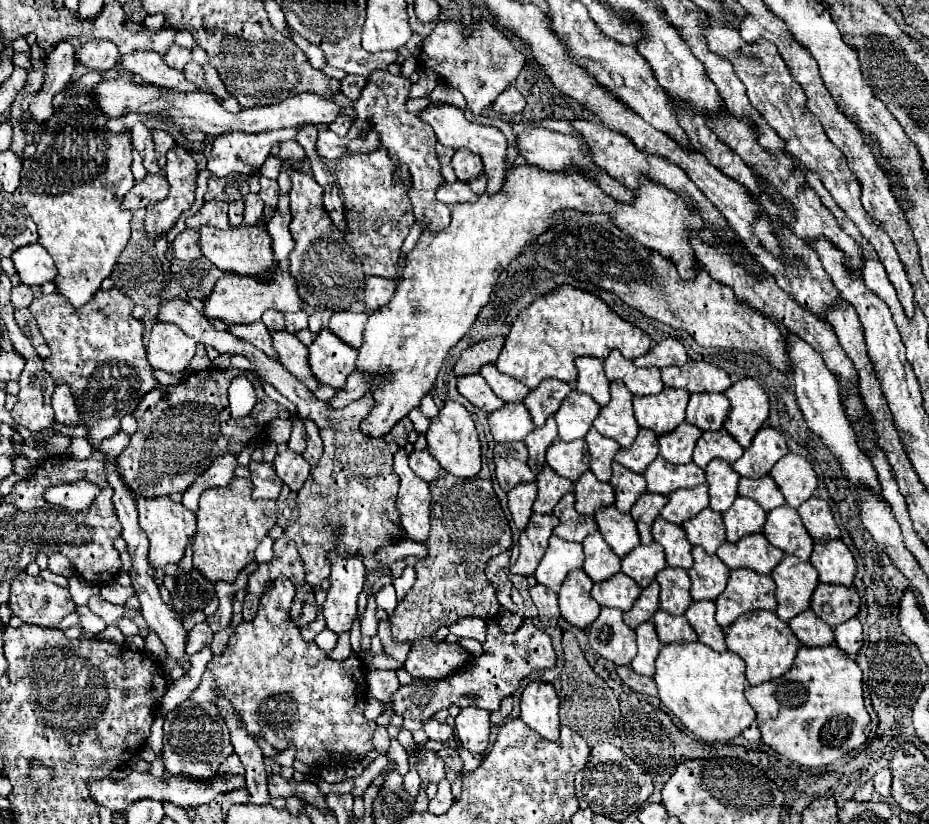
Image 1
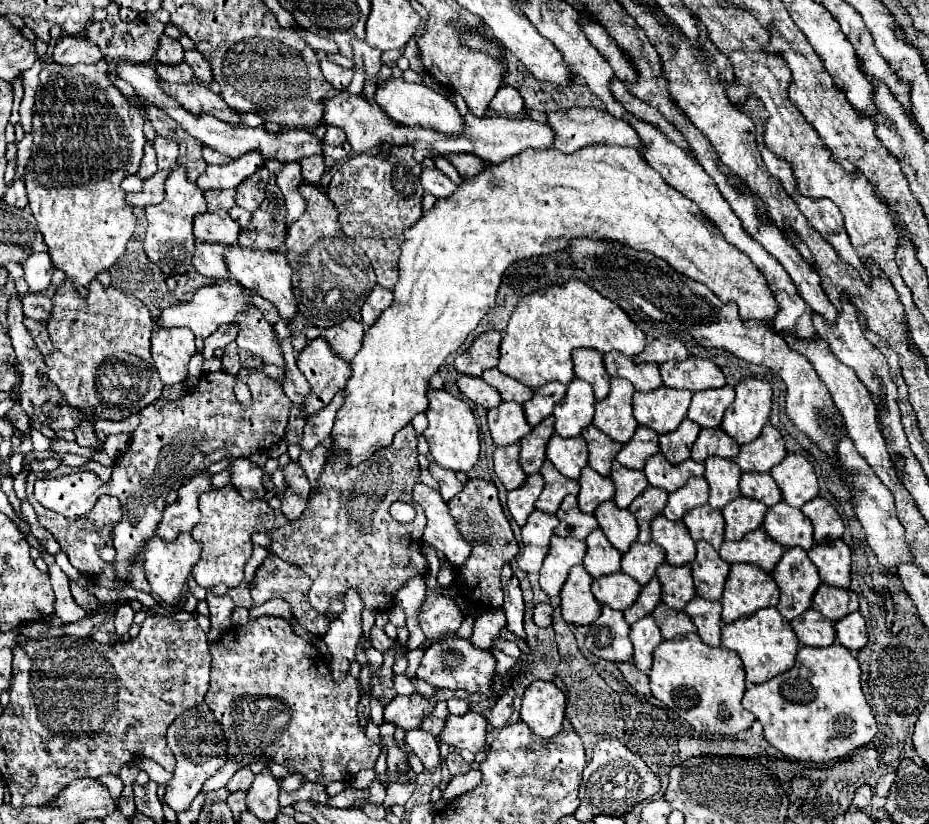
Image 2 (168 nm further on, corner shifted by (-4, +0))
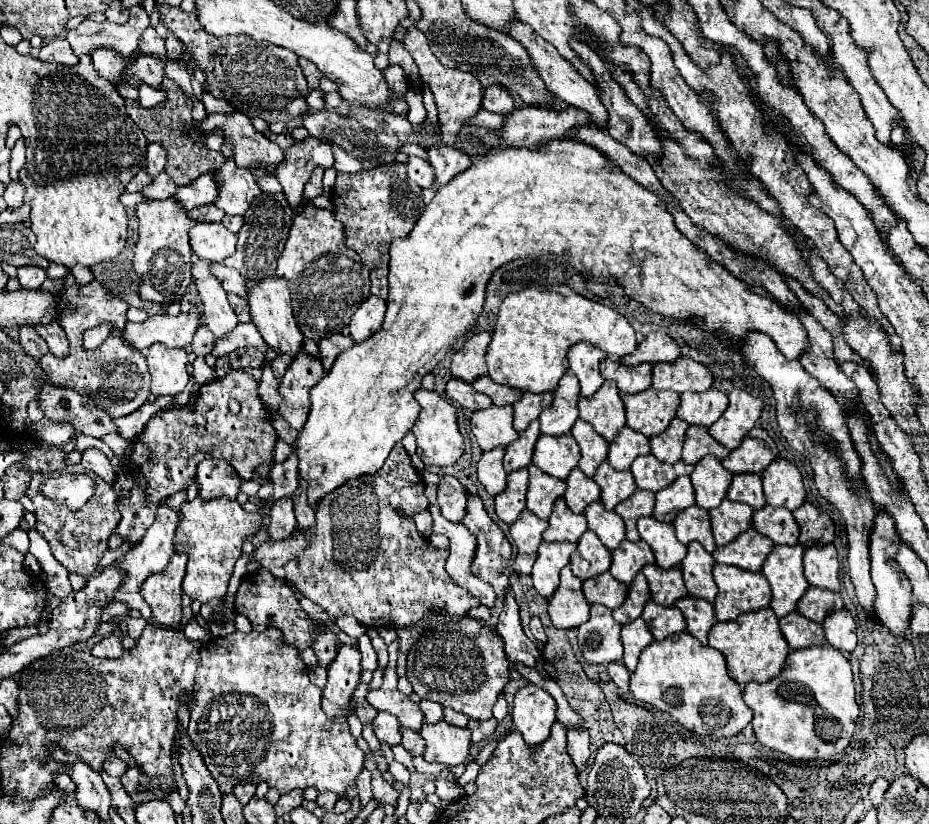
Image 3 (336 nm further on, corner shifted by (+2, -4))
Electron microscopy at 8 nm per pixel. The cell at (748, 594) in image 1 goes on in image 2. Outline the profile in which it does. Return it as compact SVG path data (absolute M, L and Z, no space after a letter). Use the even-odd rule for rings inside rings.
M732 564L724 586L722 620L726 624L736 622L742 616L750 616L760 608L776 606L780 600L780 588L774 578L754 564Z

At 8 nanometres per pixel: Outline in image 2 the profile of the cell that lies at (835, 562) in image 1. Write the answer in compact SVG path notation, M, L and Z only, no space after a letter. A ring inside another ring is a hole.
M842 540L816 544L808 552L808 556L816 564L824 584L838 588L850 586L850 548Z

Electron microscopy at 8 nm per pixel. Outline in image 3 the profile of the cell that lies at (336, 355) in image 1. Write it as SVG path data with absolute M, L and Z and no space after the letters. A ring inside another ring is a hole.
M300 352L286 374L280 378L278 392L282 396L278 414L296 430L302 430L310 412L310 388L324 376L318 358Z

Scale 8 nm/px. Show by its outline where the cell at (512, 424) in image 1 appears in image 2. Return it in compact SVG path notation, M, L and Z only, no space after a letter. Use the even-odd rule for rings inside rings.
M502 402L498 408L488 410L488 428L496 446L514 444L532 430L522 406L516 402Z

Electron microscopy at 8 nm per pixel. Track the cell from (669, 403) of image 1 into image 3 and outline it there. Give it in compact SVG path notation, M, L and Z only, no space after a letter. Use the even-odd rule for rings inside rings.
M656 388L620 396L626 406L626 424L648 438L658 436L668 428L676 418L676 408L680 404L680 396L676 392L662 392Z

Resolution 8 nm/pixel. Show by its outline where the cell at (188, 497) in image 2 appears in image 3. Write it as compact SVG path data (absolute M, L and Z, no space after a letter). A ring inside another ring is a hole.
M166 504L158 506L156 520L154 520L154 524L148 528L148 532L146 532L146 536L140 540L140 544L116 562L118 568L126 574L126 578L124 578L122 586L114 592L114 602L122 602L122 604L126 604L130 610L140 610L142 618L148 620L148 622L150 622L152 616L150 616L148 604L144 604L144 598L140 596L140 586L142 586L142 582L144 582L148 576L166 570L166 566L168 566L168 562L170 562L170 556L174 554L174 544L172 544L172 540L174 540L176 526L178 526L178 512L172 512L172 508L168 508Z

